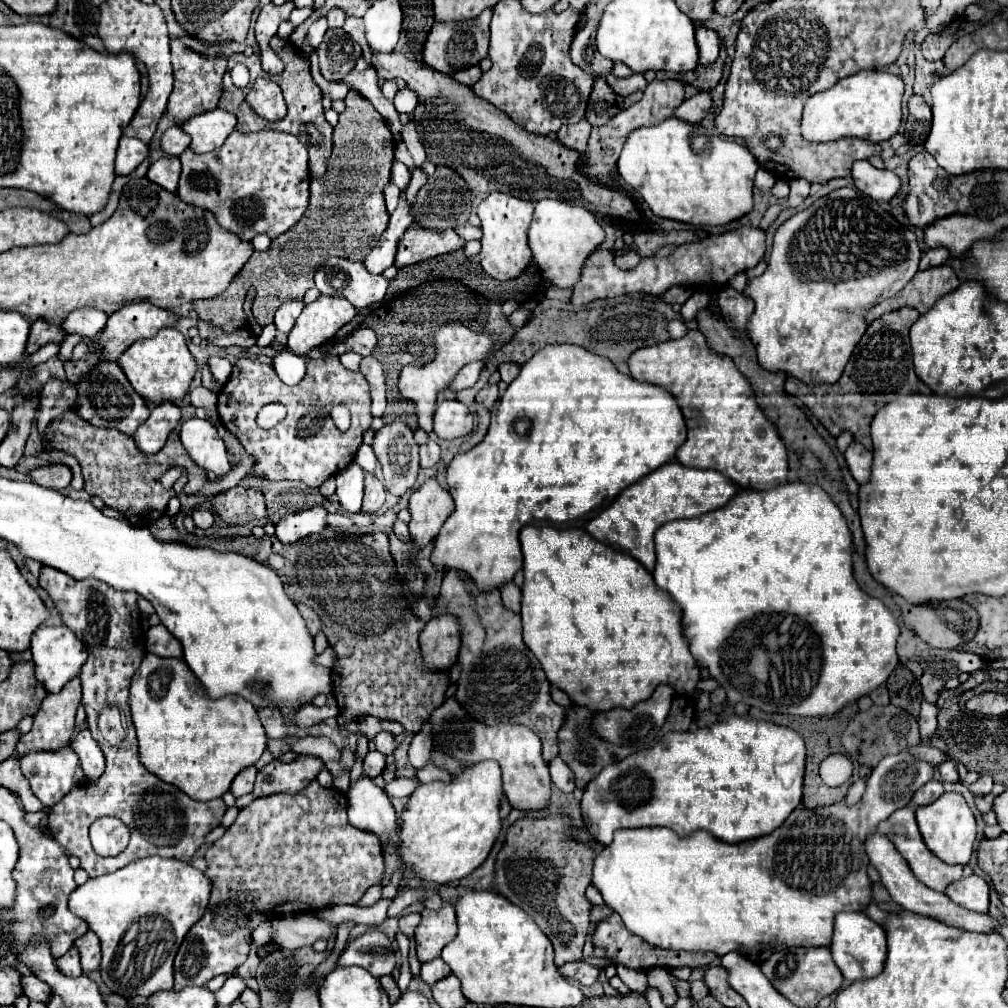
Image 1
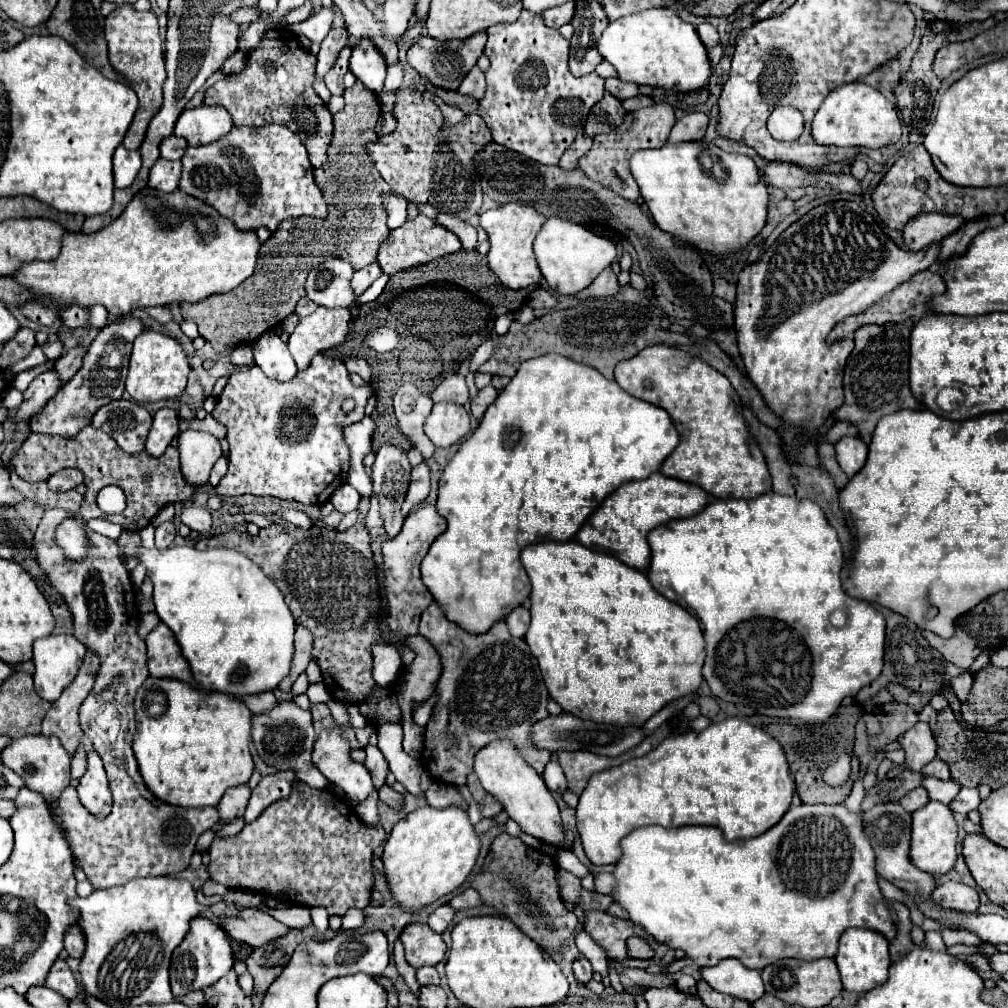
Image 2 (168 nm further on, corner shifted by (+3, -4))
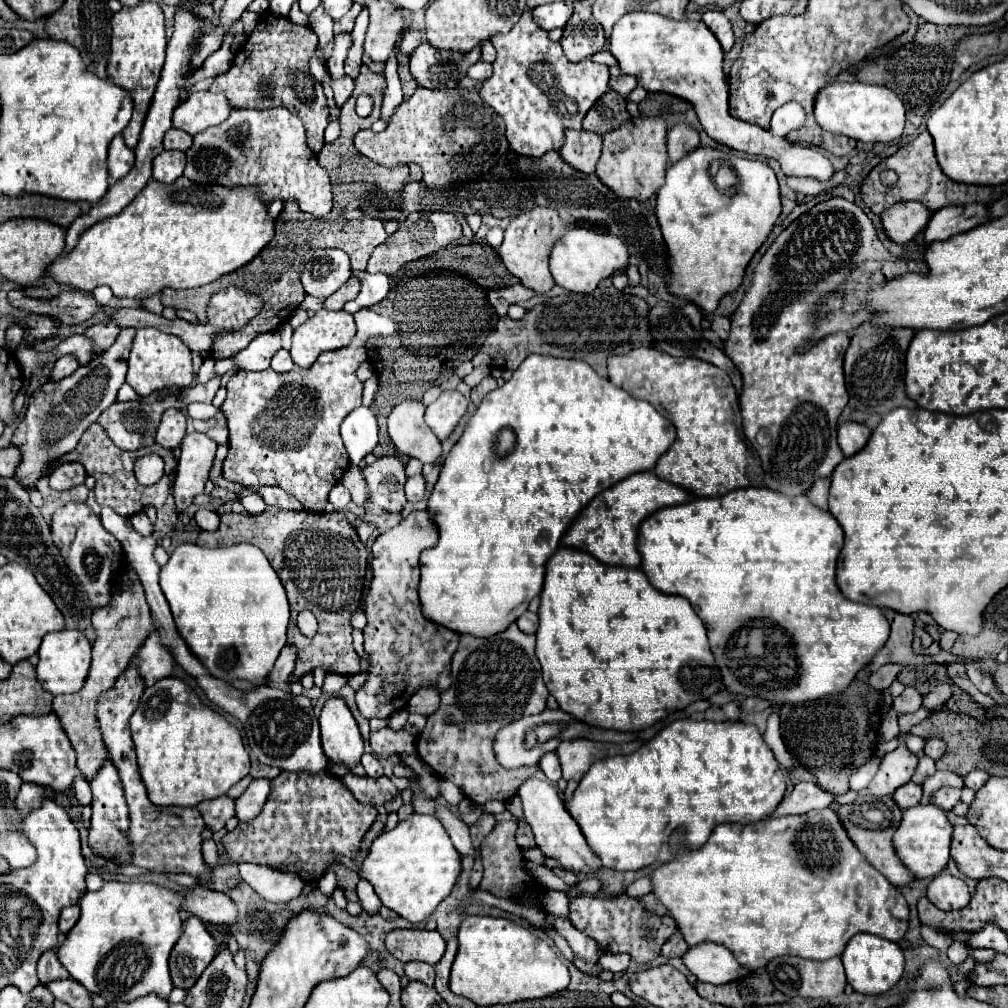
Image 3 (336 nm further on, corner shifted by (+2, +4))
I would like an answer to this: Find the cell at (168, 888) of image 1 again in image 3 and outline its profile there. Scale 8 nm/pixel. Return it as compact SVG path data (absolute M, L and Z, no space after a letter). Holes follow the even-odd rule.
M104 882L100 890L88 890L80 898L80 918L60 946L58 958L76 982L108 1002L132 1002L150 992L168 998L174 988L168 972L168 956L182 934L182 902L182 892L154 882Z

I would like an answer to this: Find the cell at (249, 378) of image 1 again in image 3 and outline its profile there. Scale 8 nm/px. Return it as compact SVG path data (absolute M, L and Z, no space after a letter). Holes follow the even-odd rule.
M362 308L362 310L358 310L358 312L354 314L354 320L356 320L358 332L356 332L356 336L352 338L352 342L350 342L348 346L340 348L340 350L332 350L332 352L320 354L310 368L298 368L298 366L294 366L294 368L292 368L290 372L286 372L286 374L278 374L278 372L274 372L272 368L262 370L262 372L238 370L238 372L232 374L232 378L230 378L228 384L226 384L228 396L226 396L224 404L222 404L222 412L224 412L224 416L226 416L228 430L230 430L230 440L228 440L230 452L228 452L226 460L224 460L224 478L226 478L226 480L230 480L230 482L240 482L240 484L244 484L244 486L262 486L262 484L264 484L264 486L280 486L280 488L286 490L288 494L296 496L296 498L302 502L304 508L310 508L310 510L314 510L314 512L324 512L324 506L326 506L326 502L328 502L328 492L330 492L330 488L342 480L342 474L344 474L346 468L350 466L348 454L346 454L346 448L344 448L344 444L342 444L340 430L338 430L338 428L340 428L340 422L342 422L354 408L358 408L358 406L362 404L362 382L358 380L356 370L358 370L358 366L364 362L364 358L366 358L366 354L364 354L364 344L366 344L366 340L371 336L398 336L398 326L396 326L396 322L392 322L390 318L384 318L384 316L376 314L374 310Z

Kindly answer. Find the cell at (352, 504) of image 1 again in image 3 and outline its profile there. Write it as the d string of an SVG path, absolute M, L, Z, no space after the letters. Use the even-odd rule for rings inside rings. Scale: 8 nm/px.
M336 484L336 486L332 488L332 492L330 492L328 500L332 502L332 506L334 506L336 510L346 508L346 506L348 506L348 502L350 502L350 492L348 492L348 488L346 488L344 484Z

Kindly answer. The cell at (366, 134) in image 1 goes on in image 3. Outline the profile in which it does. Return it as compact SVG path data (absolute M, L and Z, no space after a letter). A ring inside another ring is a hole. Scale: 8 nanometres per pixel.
M362 64L360 74L354 80L354 84L356 86L354 86L352 96L346 100L346 104L340 110L342 112L340 114L340 124L342 124L340 136L334 142L326 144L322 148L322 152L318 154L318 164L326 172L330 172L330 180L332 180L332 194L334 194L332 212L328 216L324 216L324 218L304 216L304 212L300 212L296 202L288 202L288 204L284 204L284 210L276 218L276 234L274 234L274 238L258 254L258 258L254 258L246 266L238 268L236 272L218 278L212 284L206 284L206 286L200 286L200 288L192 288L192 290L162 290L162 304L164 306L172 306L176 310L190 310L190 312L196 314L198 322L206 320L206 308L210 304L210 298L220 288L228 288L228 286L244 288L246 292L252 292L252 294L256 294L256 296L260 296L264 300L264 308L260 310L260 314L256 314L244 328L234 330L234 332L220 332L220 334L214 336L214 344L212 344L212 358L214 360L230 358L230 356L238 354L258 334L274 332L280 324L288 322L288 318L300 306L300 302L304 298L304 288L300 284L300 268L304 268L304 264L308 262L312 252L316 252L320 248L340 248L340 250L344 250L350 256L352 270L364 272L372 250L386 240L388 234L384 230L382 216L380 216L384 212L380 212L378 208L370 206L368 204L368 196L374 194L374 192L380 192L386 200L396 200L396 196L408 184L409 167L407 165L399 165L396 170L390 170L390 168L374 164L370 158L366 158L364 154L356 152L356 148L352 144L354 142L354 134L358 130L370 128L372 122L380 116L380 106L382 106L386 80L384 80L384 76L370 72L368 66ZM362 92L368 94L374 100L372 114L366 116L366 118L360 118L356 114L356 110L354 110L356 98ZM364 206L368 206L368 210L364 210Z

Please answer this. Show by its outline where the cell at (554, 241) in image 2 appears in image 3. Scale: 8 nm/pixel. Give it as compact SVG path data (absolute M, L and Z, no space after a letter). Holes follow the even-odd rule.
M568 226L568 232L552 246L550 272L554 282L570 292L586 294L592 292L600 280L608 278L614 270L628 266L628 248L618 236L598 234L580 226Z

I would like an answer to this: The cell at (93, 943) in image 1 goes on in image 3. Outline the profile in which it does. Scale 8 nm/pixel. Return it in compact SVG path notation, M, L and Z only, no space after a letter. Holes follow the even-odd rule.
M68 906L62 910L60 914L60 934L68 934L68 930L72 930L72 926L78 922L80 916L80 908L78 906Z

